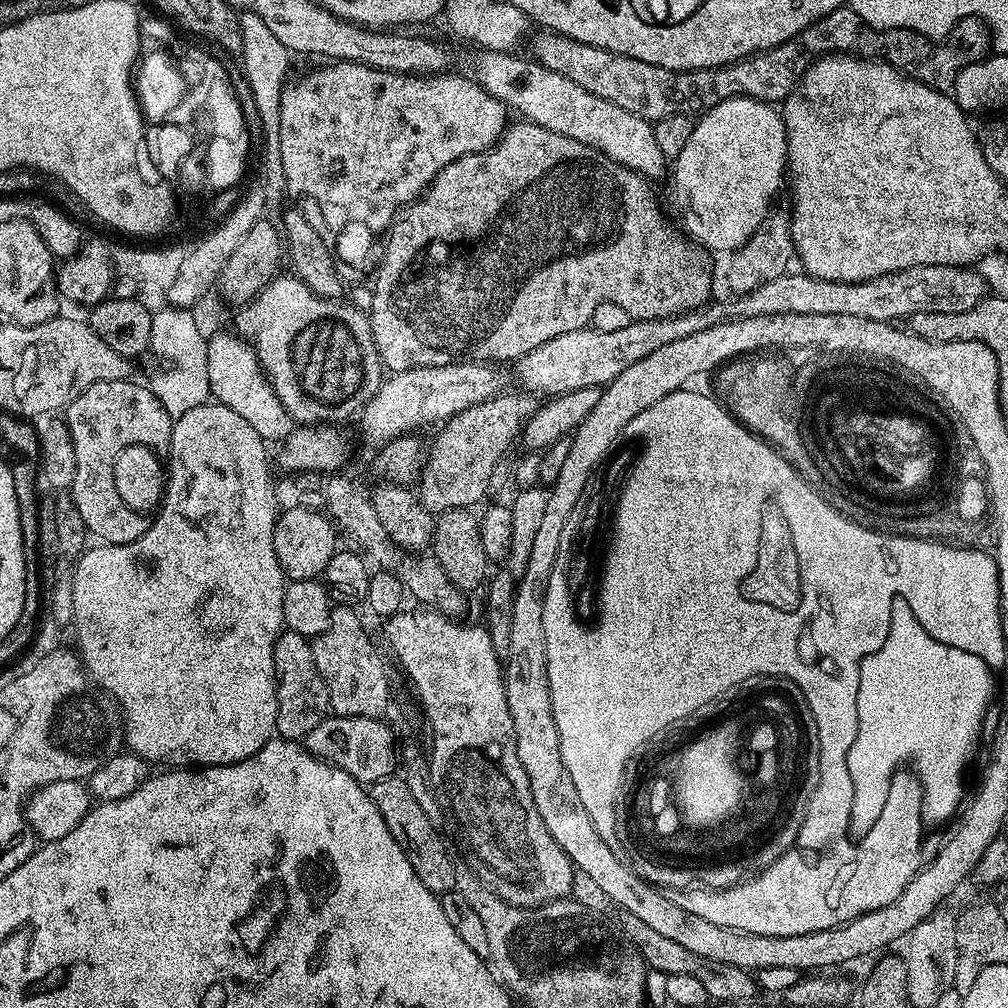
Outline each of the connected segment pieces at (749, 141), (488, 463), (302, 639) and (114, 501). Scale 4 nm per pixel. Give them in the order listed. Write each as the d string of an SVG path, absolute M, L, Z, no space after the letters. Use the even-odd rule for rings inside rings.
M731 96L729 100L723 100L718 106L709 108L697 119L693 126L693 132L686 141L686 146L682 152L674 159L676 169L672 172L672 192L676 195L676 208L680 211L680 220L683 231L700 247L711 250L713 253L721 252L727 254L733 252L736 248L742 247L745 242L754 234L754 230L758 230L758 226L762 226L762 222L768 217L770 209L773 207L772 199L776 196L780 184L786 180L786 161L788 159L788 143L786 142L786 134L784 133L783 115L773 105L755 100L749 96Z
M527 390L516 392L505 391L503 394L491 396L486 402L478 406L470 406L462 410L457 416L452 416L439 429L436 441L430 444L427 449L423 465L418 477L418 495L420 501L428 507L428 511L433 514L449 512L455 508L471 509L472 504L476 504L488 492L488 483L492 480L492 475L496 472L496 467L500 464L500 459L508 452L515 438L521 433L525 424L532 418L533 414L541 408L542 400L539 395Z
M289 630L281 631L280 637L276 639L274 646L274 670L276 671L276 731L275 735L281 740L303 741L306 734L310 734L310 730L314 730L314 726L318 726L318 722L322 722L325 716L329 715L328 707L328 691L326 690L326 682L322 678L322 674L318 674L318 662L314 662L314 650L312 649L312 640L300 633Z
M132 378L94 382L78 398L68 403L66 409L68 433L74 442L74 482L70 495L82 522L97 541L106 544L129 544L146 534L149 517L130 510L114 487L114 462L126 446L146 446L157 450L167 449L172 443L174 419L149 385L135 384Z

